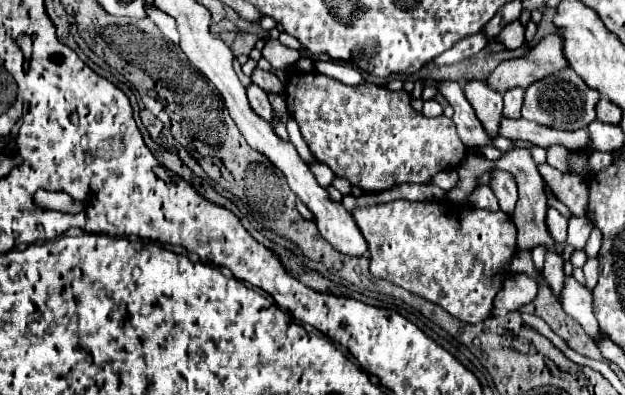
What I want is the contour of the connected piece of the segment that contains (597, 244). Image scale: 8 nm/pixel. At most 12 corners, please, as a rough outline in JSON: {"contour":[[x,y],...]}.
{"contour":[[593,227],[583,251],[597,257],[601,249],[601,231]]}

